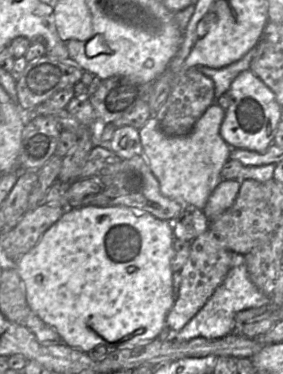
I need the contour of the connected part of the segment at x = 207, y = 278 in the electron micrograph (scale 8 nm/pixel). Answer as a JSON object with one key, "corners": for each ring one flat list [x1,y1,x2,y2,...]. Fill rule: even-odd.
{"corners":[[207,230,190,245,189,257,179,271,181,283,178,296,169,313,158,339,162,341,174,341,182,328,198,313,206,304,214,291,220,286,231,269,231,251,212,233]]}

